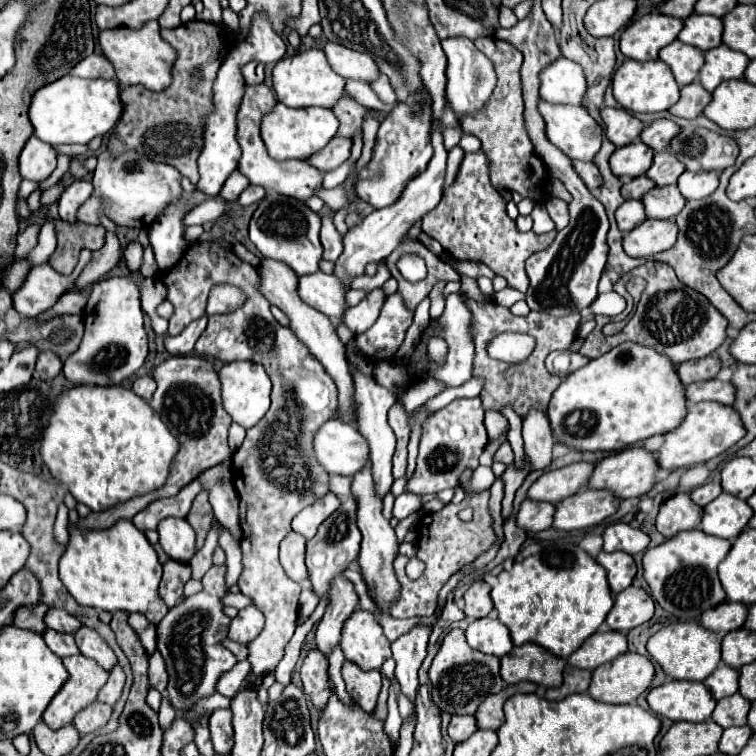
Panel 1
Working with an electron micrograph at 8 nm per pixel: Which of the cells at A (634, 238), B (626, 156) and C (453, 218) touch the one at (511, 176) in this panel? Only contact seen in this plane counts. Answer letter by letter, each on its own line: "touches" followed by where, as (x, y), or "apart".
A: apart
B: apart
C: touches (488, 170)

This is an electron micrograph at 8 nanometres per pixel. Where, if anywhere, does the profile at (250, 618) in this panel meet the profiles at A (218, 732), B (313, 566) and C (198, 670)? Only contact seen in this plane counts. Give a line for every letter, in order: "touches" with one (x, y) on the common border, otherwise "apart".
A: apart
B: apart
C: touches (228, 628)

